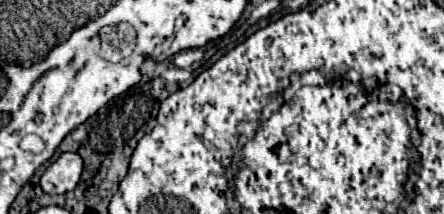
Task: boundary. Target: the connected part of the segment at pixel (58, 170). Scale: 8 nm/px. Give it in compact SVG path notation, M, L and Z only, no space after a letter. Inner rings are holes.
M63 153L55 163L41 175L41 189L45 193L67 193L73 191L83 173L83 159L79 153Z

